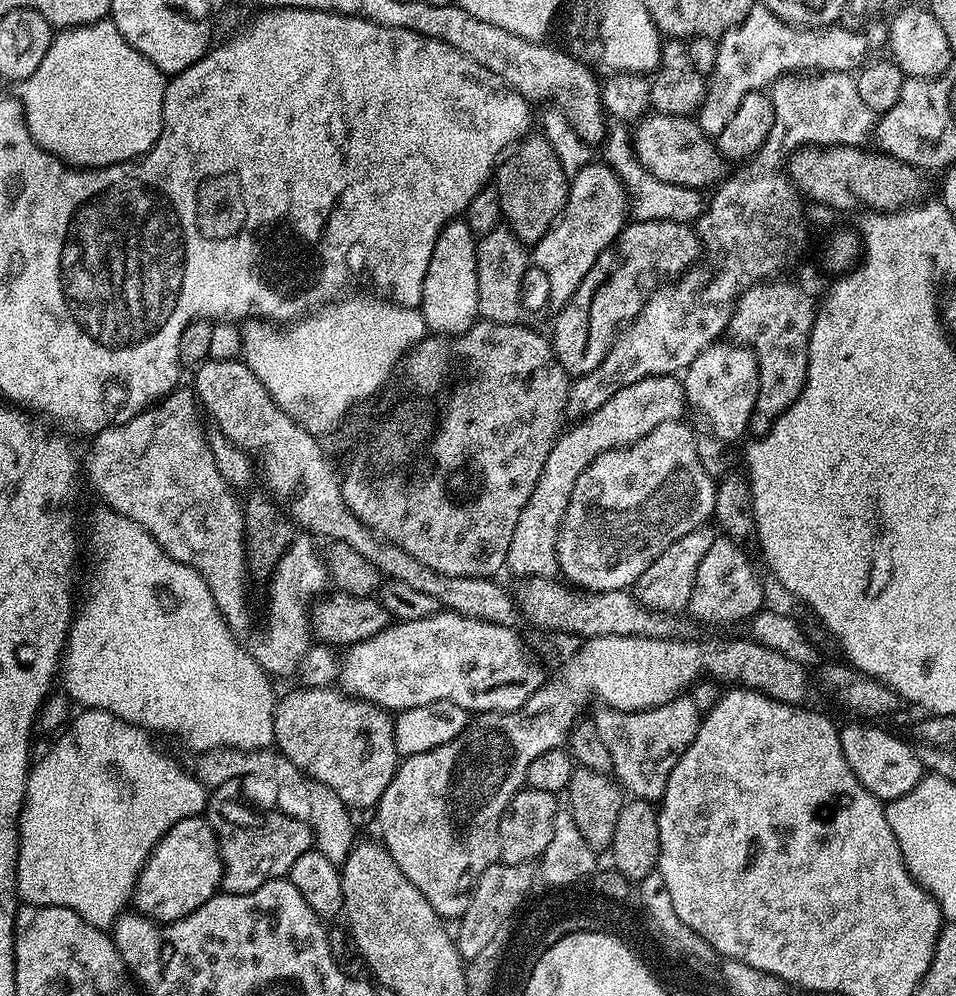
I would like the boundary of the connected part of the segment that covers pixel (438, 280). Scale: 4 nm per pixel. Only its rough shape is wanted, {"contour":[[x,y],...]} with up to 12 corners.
{"contour":[[462,218],[434,242],[419,310],[441,337],[480,316],[477,237]]}

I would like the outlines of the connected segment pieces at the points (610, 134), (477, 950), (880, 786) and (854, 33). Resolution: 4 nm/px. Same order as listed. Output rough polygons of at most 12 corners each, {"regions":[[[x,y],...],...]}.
{"regions":[[[611,121],[603,161],[618,174],[636,220],[699,219],[701,189],[654,178],[629,127]],[[523,869],[482,870],[454,936],[461,960],[497,952],[520,912]],[[872,722],[839,729],[850,770],[881,802],[920,781],[915,747]],[[763,3],[719,37],[700,129],[779,76],[855,73],[865,33],[795,28]]]}

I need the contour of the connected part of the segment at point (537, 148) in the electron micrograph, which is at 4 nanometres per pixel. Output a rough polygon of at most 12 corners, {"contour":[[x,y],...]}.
{"contour":[[529,134],[494,173],[503,223],[526,246],[552,229],[570,178]]}

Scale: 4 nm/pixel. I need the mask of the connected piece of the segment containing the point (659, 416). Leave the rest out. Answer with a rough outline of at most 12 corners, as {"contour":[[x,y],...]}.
{"contour":[[683,383],[618,390],[550,450],[507,571],[555,573],[556,534],[596,456],[686,412]]}

